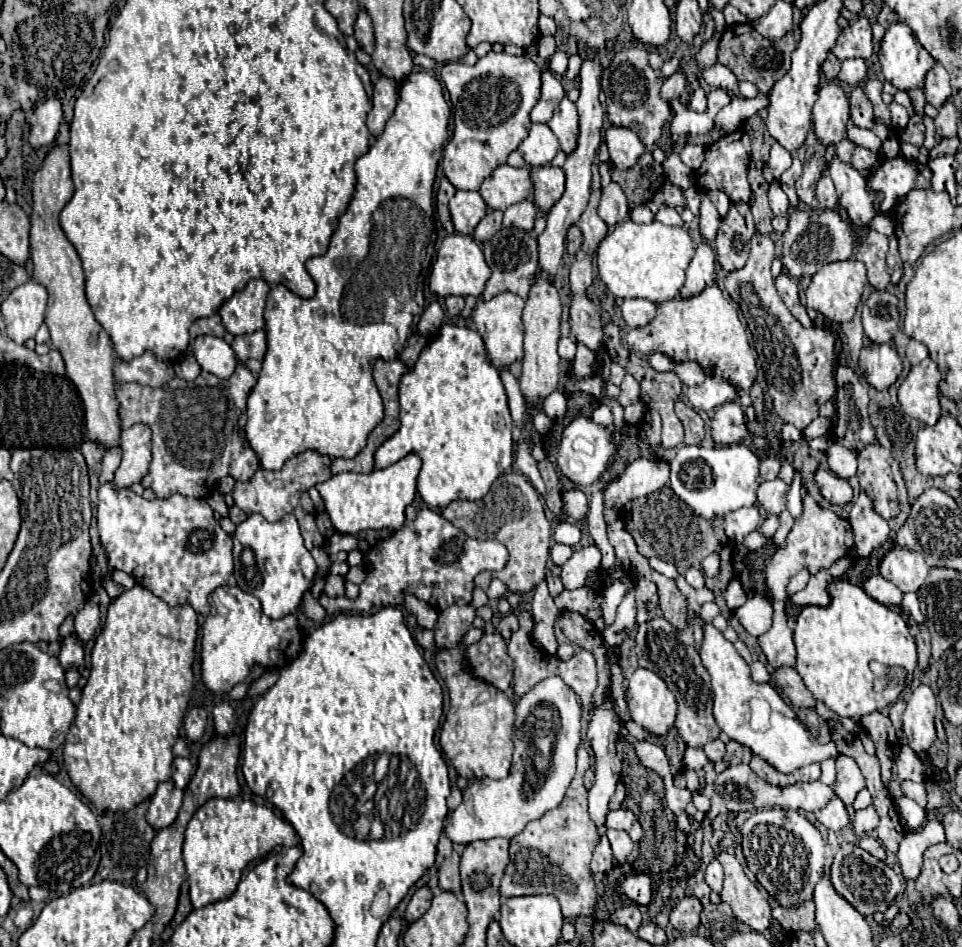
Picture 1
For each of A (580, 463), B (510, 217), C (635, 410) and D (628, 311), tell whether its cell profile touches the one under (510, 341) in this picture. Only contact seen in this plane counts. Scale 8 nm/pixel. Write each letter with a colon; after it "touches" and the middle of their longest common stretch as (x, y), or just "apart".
A: apart
B: apart
C: apart
D: apart

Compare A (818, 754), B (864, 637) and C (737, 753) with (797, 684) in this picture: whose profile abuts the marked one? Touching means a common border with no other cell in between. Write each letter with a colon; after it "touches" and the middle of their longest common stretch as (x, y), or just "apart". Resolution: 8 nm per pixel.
A: touches (784, 697)
B: touches (804, 684)
C: apart

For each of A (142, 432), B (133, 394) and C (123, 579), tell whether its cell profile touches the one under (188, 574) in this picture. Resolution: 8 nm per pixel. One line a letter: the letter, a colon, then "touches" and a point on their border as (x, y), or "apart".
A: touches (118, 489)
B: touches (181, 494)
C: touches (127, 573)

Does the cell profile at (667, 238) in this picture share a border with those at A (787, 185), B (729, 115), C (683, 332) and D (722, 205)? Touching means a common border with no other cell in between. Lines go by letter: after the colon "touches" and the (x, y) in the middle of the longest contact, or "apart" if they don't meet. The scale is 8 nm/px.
A: apart
B: apart
C: touches (668, 299)
D: apart

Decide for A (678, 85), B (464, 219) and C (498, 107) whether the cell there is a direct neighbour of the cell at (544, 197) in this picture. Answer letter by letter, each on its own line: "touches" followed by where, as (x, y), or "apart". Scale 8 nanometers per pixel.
A: apart
B: apart
C: apart

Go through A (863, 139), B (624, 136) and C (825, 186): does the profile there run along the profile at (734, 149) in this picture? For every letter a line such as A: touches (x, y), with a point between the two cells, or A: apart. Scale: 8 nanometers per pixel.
A: apart
B: apart
C: apart

